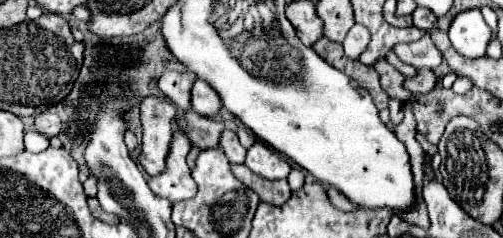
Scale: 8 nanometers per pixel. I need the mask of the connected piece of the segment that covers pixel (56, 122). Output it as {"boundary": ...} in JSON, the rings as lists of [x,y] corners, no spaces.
{"boundary":[[[43,112],[35,118],[35,128],[47,136],[47,138],[53,138],[61,132],[61,120],[57,114],[51,114],[51,112]]]}

